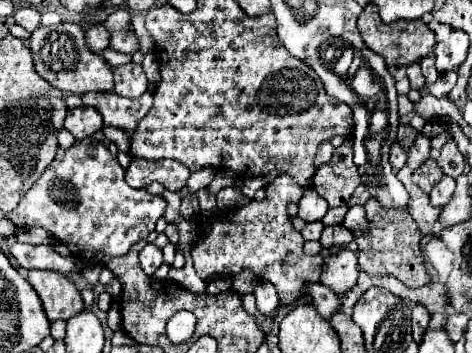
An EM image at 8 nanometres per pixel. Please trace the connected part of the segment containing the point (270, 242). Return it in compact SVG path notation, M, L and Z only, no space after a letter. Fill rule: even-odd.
M280 175L266 185L266 197L262 201L250 201L238 209L218 211L212 217L212 225L202 229L198 241L192 245L192 261L200 279L210 281L226 275L238 275L244 269L252 271L260 281L268 281L276 287L280 303L288 305L308 293L308 285L320 279L324 257L304 255L304 239L294 231L288 205L298 203L306 187L300 185L290 175Z

